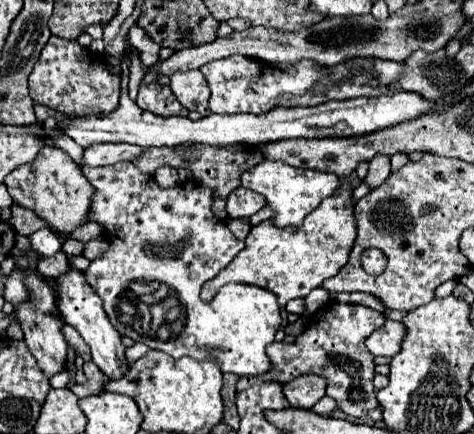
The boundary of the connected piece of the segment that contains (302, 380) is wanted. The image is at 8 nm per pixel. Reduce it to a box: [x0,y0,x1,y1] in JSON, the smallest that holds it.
[284,374,326,408]

